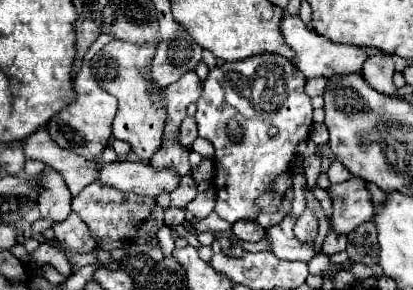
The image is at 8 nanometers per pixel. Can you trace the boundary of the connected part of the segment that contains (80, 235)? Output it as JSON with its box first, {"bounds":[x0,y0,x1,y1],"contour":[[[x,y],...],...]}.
{"bounds":[53,213,97,253],"contour":[[[69,213],[65,221],[55,221],[53,231],[55,231],[57,243],[63,249],[77,251],[77,253],[89,253],[97,249],[97,241],[93,241],[87,225],[81,221],[77,213]]]}

